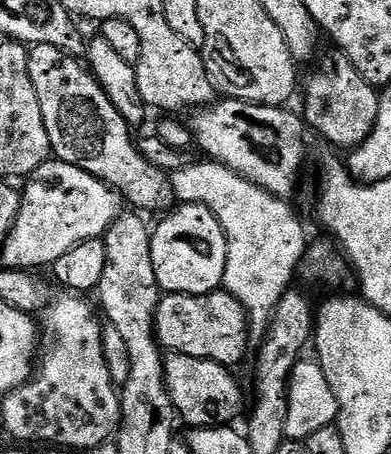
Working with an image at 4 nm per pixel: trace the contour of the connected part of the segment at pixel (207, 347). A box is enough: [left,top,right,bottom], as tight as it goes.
[155,289,251,365]

